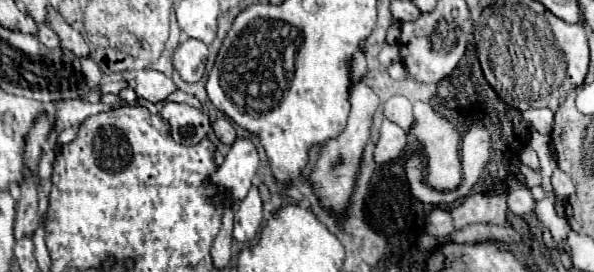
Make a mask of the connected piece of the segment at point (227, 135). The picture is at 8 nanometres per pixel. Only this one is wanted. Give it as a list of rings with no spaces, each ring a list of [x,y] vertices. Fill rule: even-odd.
[[[217,119],[215,123],[213,123],[213,131],[215,131],[215,135],[219,137],[219,141],[223,141],[223,143],[227,143],[227,145],[231,145],[237,137],[235,137],[235,127],[231,125],[231,121],[227,121],[227,119]]]

